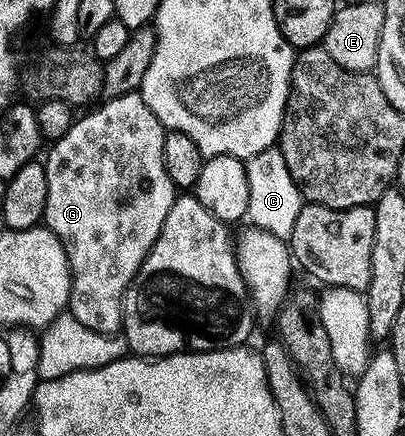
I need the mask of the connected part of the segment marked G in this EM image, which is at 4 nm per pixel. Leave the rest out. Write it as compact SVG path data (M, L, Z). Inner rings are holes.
M130 91L129 93L125 93L124 95L116 95L114 97L108 98L106 101L108 103L100 102L98 104L98 106L100 105L100 107L97 108L96 111L88 110L86 113L83 113L88 113L88 115L83 115L80 117L80 119L78 116L78 118L76 118L74 122L72 122L71 128L69 129L69 133L65 133L65 137L61 137L60 139L54 140L54 142L50 144L51 152L48 153L47 159L45 158L45 166L47 168L47 200L45 201L45 213L43 214L43 223L61 241L61 245L63 246L63 248L65 249L65 253L67 254L67 260L69 261L69 269L71 270L71 302L69 304L69 314L71 314L73 317L77 317L77 321L81 321L81 325L85 325L86 327L88 327L89 329L93 329L97 333L113 335L116 334L116 332L118 332L123 325L123 298L121 298L121 293L119 293L119 291L115 291L115 289L117 289L117 281L113 283L113 265L117 267L117 263L123 263L123 255L135 255L135 259L140 259L142 262L145 261L145 257L149 254L149 252L151 252L151 250L153 249L153 245L157 241L157 237L161 233L161 225L165 225L165 217L169 217L169 209L173 209L173 205L175 204L175 200L177 198L177 188L175 186L174 181L169 177L169 173L165 169L165 157L163 156L163 150L165 149L165 128L163 122L161 122L160 119L153 113L153 109L149 109L149 105L145 105L145 101L143 100L142 94L140 94L139 91ZM139 173L141 173L143 177L147 177L147 217L143 217L143 221L141 221L141 229L91 229L91 227L93 227L93 215L95 215L95 223L97 223L97 227L101 225L101 223L99 223L99 219L97 219L97 217L99 217L99 215L97 215L97 209L99 209L99 203L101 203L101 199L99 199L99 197L101 197L101 195L103 195L103 197L107 197L107 199L105 199L105 203L107 203L109 207L115 207L115 209L119 211L119 205L121 205L119 197L123 197L125 189L129 189L129 187L131 187L129 183L133 183L133 179L137 179L137 175L139 175Z

